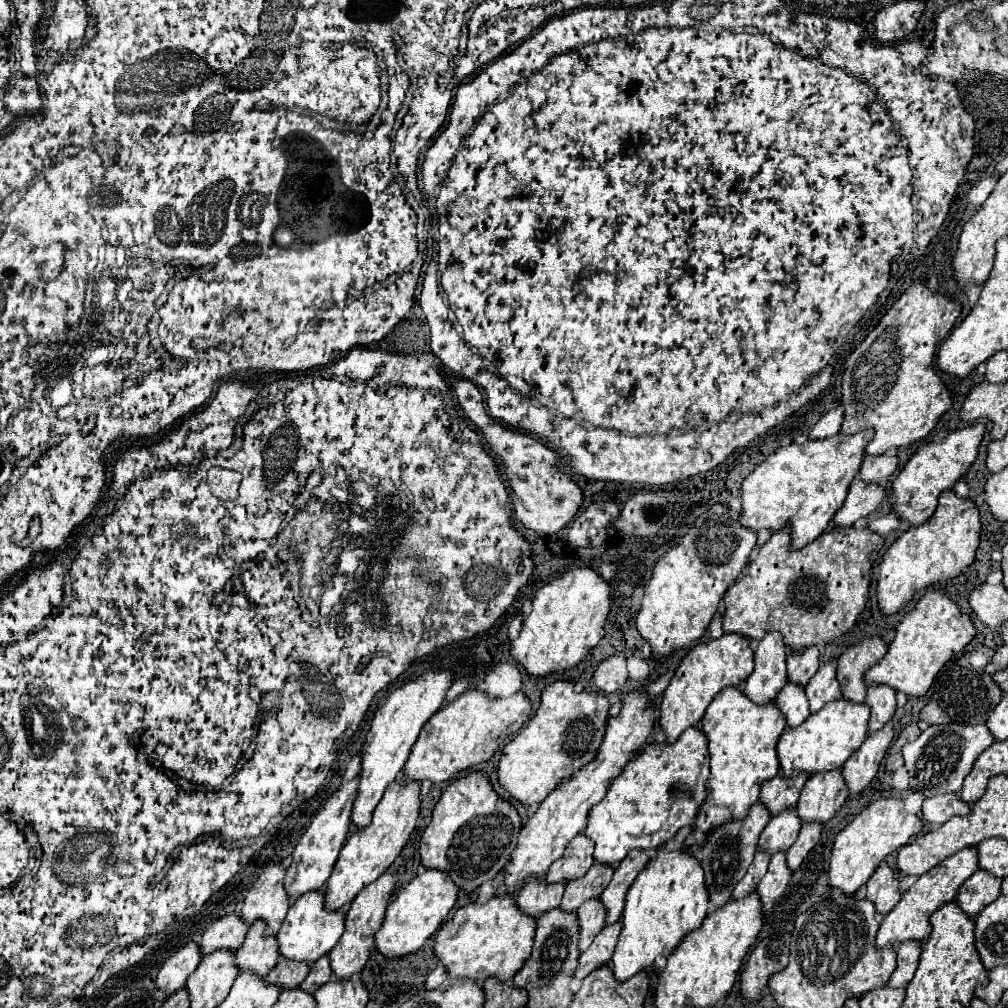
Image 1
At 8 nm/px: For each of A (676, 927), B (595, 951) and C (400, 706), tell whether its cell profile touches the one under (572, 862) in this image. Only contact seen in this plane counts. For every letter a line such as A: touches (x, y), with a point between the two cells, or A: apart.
A: apart
B: apart
C: apart

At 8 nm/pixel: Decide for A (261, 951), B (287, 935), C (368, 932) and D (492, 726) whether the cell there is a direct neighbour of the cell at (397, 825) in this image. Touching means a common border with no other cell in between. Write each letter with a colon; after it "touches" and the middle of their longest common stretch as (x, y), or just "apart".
A: apart
B: touches (329, 908)
C: touches (365, 887)
D: touches (408, 782)

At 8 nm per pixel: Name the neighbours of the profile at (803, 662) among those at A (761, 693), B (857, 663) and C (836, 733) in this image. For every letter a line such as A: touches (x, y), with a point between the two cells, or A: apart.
A: touches (786, 668)
B: apart
C: apart

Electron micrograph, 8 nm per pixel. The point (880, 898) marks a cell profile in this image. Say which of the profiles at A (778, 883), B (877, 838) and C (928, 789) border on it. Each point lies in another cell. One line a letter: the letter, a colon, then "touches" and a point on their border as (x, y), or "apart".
A: apart
B: touches (873, 872)
C: apart

